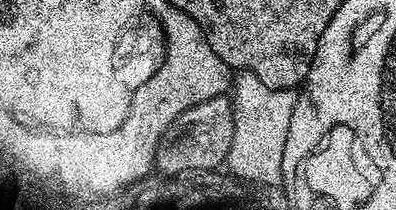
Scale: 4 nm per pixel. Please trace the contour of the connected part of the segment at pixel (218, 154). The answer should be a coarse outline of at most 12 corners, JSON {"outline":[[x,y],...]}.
{"outline":[[218,95],[169,125],[155,150],[164,176],[222,168],[232,100]]}

